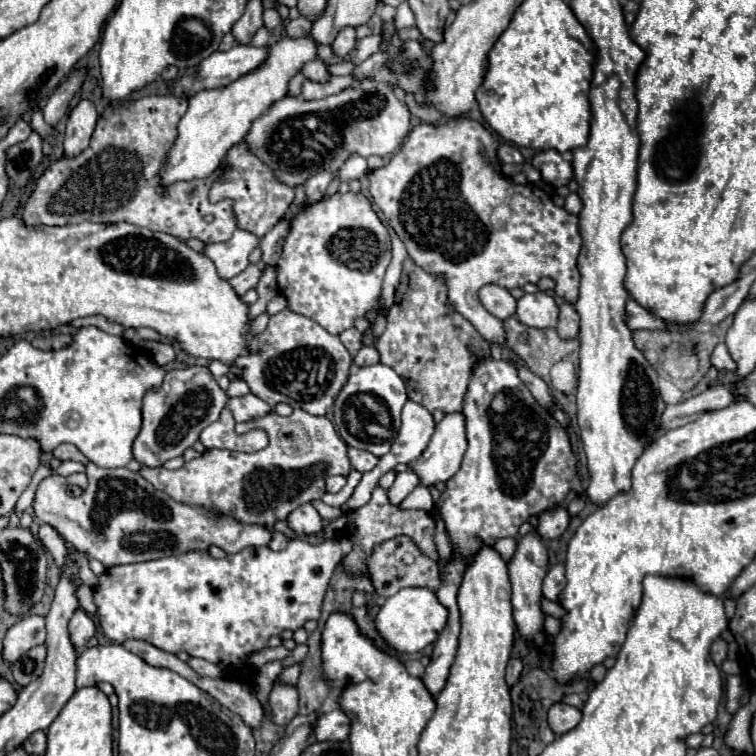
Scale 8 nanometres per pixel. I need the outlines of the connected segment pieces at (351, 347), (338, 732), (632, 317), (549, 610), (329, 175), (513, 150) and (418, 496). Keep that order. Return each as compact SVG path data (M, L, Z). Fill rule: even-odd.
M350 327L350 329L342 331L338 337L340 337L340 341L344 343L344 347L346 347L352 355L354 355L354 353L358 353L358 349L362 347L362 343L360 343L362 333L360 333L356 327Z
M340 709L320 713L316 717L312 733L316 741L344 741L350 733L350 719Z
M632 299L626 301L626 325L632 331L636 331L636 329L666 329L664 321L656 319L652 313L648 313L644 307L640 307Z
M542 597L540 605L542 605L542 611L544 611L546 615L552 615L552 617L556 617L556 619L560 619L560 617L564 615L564 609L562 609L556 601L550 601L550 599L544 599L544 597Z
M324 169L314 173L308 181L306 181L306 203L316 203L322 199L322 193L326 191L326 187L330 185L330 181L334 179L334 173Z
M502 143L496 151L496 157L500 159L500 163L522 163L524 157L522 153L518 151L518 147L510 145L510 143Z
M416 487L402 503L402 509L422 509L426 513L432 511L432 495L426 487Z

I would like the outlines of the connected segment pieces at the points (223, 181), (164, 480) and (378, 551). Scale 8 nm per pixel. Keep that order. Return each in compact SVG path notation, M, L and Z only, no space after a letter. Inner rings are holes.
M240 141L226 153L224 171L214 181L208 197L212 203L230 199L238 227L246 229L248 233L254 233L256 237L264 237L290 207L294 199L294 189L278 181L274 177L274 171L250 151L250 145L246 141Z
M296 409L290 417L268 413L262 419L236 425L236 433L246 433L250 429L264 429L268 433L266 449L256 453L210 449L198 459L186 461L184 467L176 471L164 467L142 467L140 475L158 491L168 493L174 501L186 505L202 505L222 515L232 515L240 523L272 527L274 521L286 519L302 503L320 499L324 495L324 481L330 475L346 477L352 471L348 445L338 437L326 417L316 417Z
M406 535L394 537L390 541L384 541L382 545L374 545L370 557L366 559L366 573L370 573L370 581L374 585L374 591L380 597L392 597L404 587L428 587L438 589L440 587L440 567L434 559L426 557L418 545Z

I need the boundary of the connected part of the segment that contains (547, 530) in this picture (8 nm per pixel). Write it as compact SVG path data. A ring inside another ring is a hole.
M558 505L558 507L554 507L554 509L544 511L544 513L538 517L538 527L536 527L536 531L538 531L538 535L540 535L542 539L556 539L556 537L560 537L560 535L566 531L568 523L570 523L570 513L568 513L568 509L562 507L562 505Z

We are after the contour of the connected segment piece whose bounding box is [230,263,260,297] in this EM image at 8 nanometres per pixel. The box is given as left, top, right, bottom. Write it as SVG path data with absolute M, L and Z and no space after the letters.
M252 263L246 271L242 271L242 273L236 275L236 277L232 277L232 279L230 279L230 285L232 285L232 289L242 297L248 289L256 287L258 279L260 279L260 267L256 267L256 265Z

